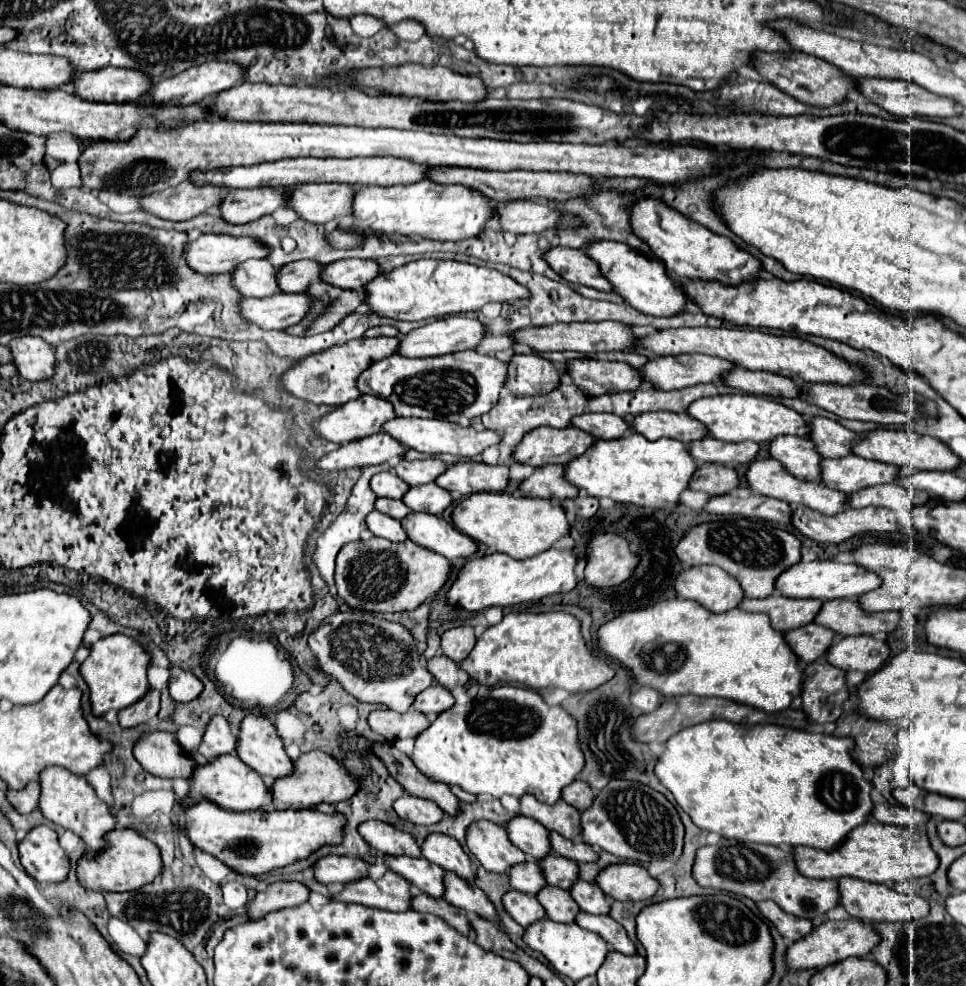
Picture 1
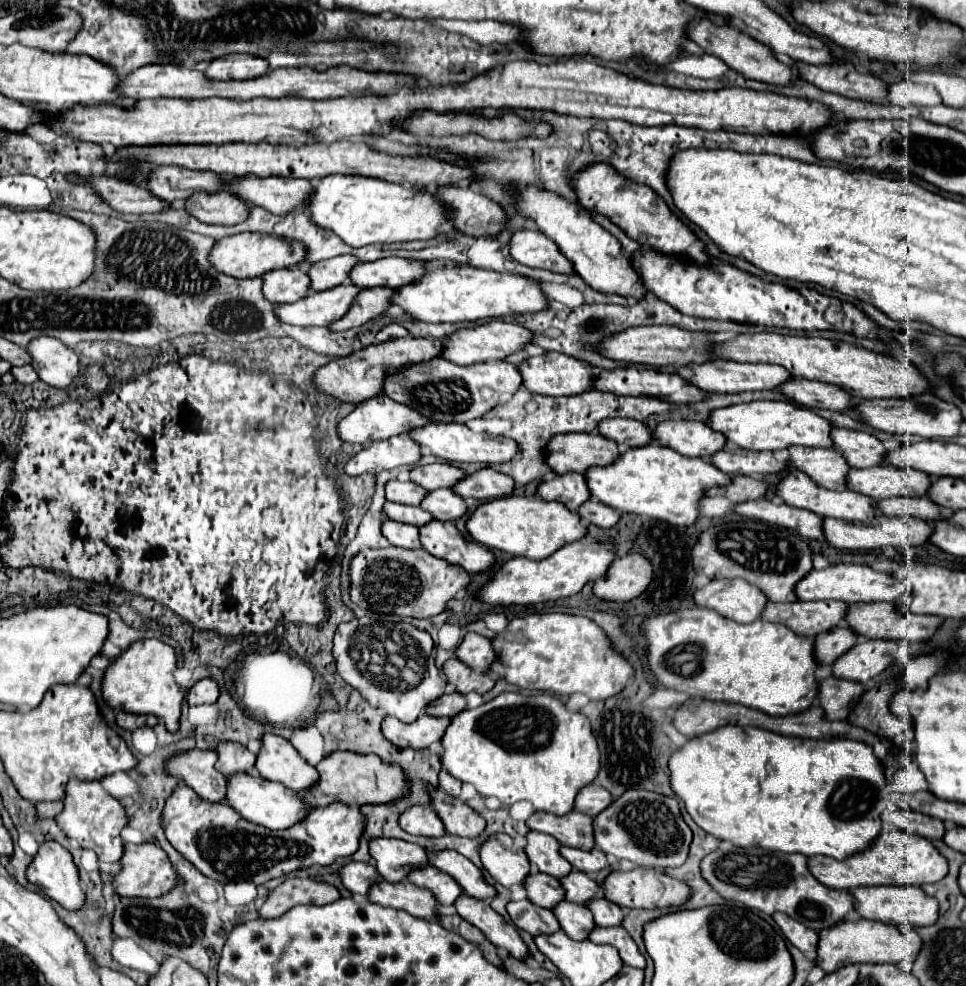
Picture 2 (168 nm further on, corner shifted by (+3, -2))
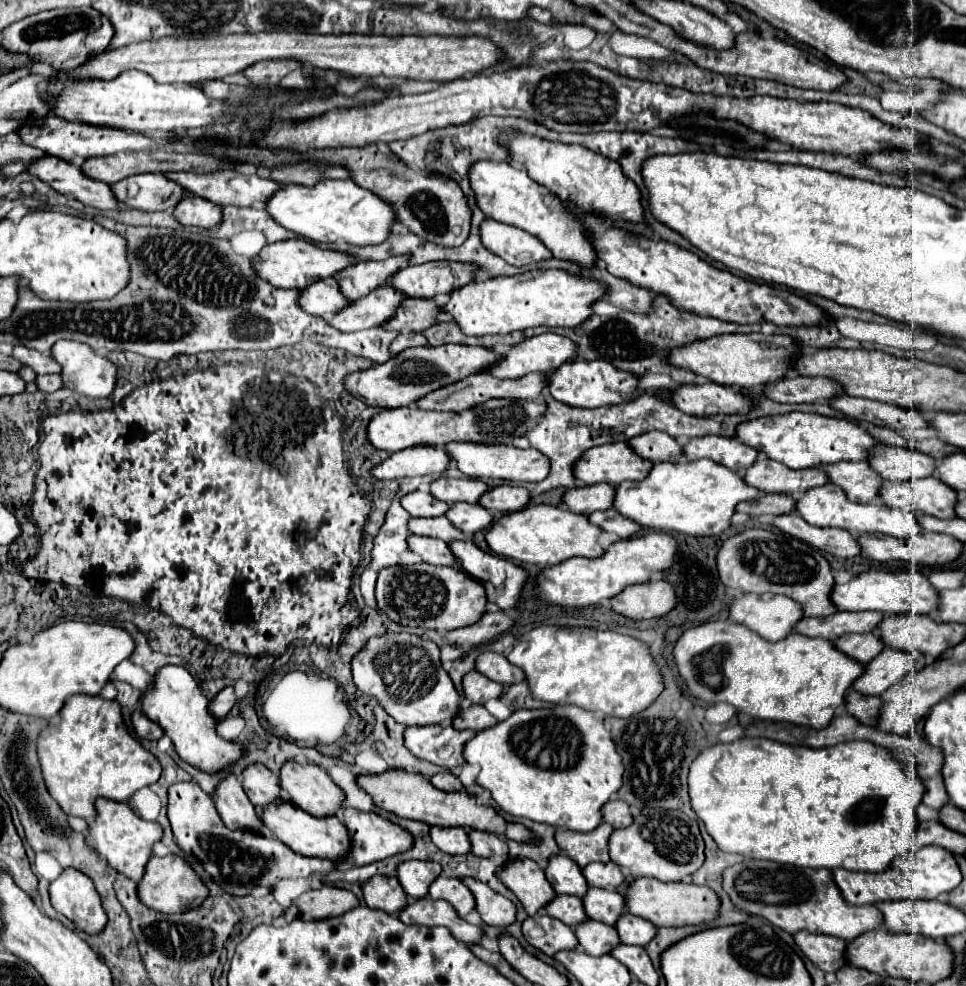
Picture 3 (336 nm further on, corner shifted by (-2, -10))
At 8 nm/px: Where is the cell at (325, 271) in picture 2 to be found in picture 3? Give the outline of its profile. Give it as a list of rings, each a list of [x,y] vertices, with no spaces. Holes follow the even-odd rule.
[[[391,256],[381,262],[357,262],[355,266],[347,266],[347,270],[339,270],[333,278],[339,282],[343,298],[357,300],[385,284],[397,270],[405,268],[407,260],[409,256]]]

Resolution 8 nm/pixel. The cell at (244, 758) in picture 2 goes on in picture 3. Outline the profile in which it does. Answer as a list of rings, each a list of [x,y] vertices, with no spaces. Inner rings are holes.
[[[249,764],[243,770],[243,790],[255,808],[261,808],[281,796],[277,774],[263,764]]]

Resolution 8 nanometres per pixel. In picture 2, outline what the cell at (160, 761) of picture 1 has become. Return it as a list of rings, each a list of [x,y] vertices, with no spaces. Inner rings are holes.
[[[192,750],[174,756],[168,762],[168,772],[176,774],[184,784],[196,790],[198,796],[202,796],[208,802],[226,802],[226,786],[228,778],[220,774],[214,764],[218,760],[218,754],[208,750]]]

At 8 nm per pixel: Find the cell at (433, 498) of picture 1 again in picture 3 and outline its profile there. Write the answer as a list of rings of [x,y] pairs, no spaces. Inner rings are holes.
[[[457,502],[447,510],[447,518],[451,520],[451,524],[461,530],[463,534],[471,536],[477,530],[485,530],[487,526],[491,526],[493,516],[479,504],[469,504],[469,502]]]

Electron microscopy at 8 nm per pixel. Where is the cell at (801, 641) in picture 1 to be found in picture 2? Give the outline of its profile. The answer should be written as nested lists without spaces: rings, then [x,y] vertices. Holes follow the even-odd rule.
[[[834,628],[826,634],[818,634],[816,636],[816,658],[820,664],[828,664],[830,666],[842,656],[846,654],[856,642],[858,642],[858,634],[852,628]]]

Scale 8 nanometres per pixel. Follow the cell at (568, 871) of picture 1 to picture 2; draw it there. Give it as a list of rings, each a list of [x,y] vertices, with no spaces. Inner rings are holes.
[[[574,870],[570,878],[562,878],[562,886],[566,890],[566,900],[576,902],[576,904],[588,904],[590,900],[596,898],[600,886],[594,878],[586,876],[584,872]]]

